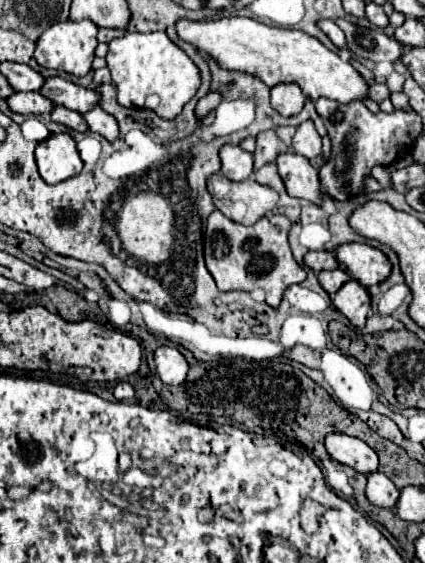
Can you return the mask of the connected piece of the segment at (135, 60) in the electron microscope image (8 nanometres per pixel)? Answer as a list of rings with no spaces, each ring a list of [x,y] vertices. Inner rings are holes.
[[[125,32],[125,36],[111,40],[107,66],[117,88],[117,102],[121,106],[153,110],[165,120],[177,118],[183,106],[197,94],[201,86],[199,68],[165,32]]]

